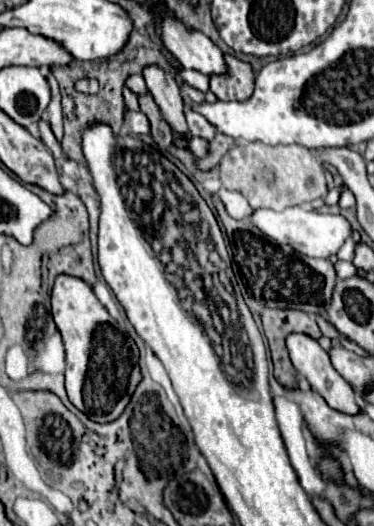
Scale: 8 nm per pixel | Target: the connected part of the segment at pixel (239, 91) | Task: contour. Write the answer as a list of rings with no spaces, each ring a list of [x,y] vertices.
[[[224,55],[228,73],[210,77],[210,91],[220,101],[244,101],[254,91],[254,69],[250,63],[236,59],[234,55]]]

